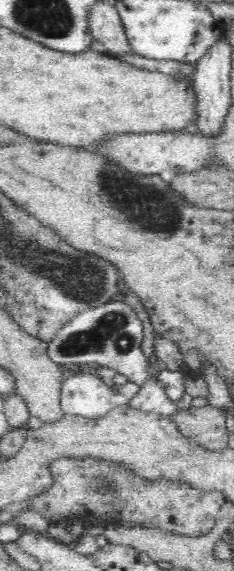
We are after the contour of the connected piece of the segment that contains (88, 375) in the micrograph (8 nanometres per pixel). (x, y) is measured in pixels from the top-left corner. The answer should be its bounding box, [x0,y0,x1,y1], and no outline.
[60,372,124,419]

